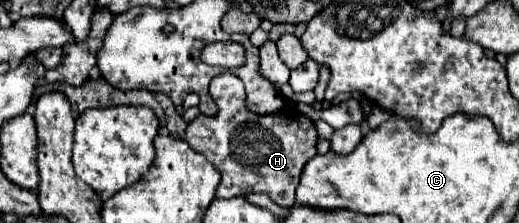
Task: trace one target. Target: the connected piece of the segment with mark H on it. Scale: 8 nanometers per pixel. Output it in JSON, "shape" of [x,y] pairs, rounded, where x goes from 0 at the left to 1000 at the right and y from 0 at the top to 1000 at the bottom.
{"shape":[[[426,327],[407,363],[403,417],[422,471],[422,516],[399,525],[385,511],[360,570],[360,641],[395,695],[430,785],[418,883],[441,892],[480,865],[511,865],[538,928],[561,928],[568,910],[568,848],[576,830],[580,767],[595,713],[611,695],[611,587],[595,525],[572,480],[545,480],[530,516],[491,516],[472,480],[468,372],[445,336]]]}

